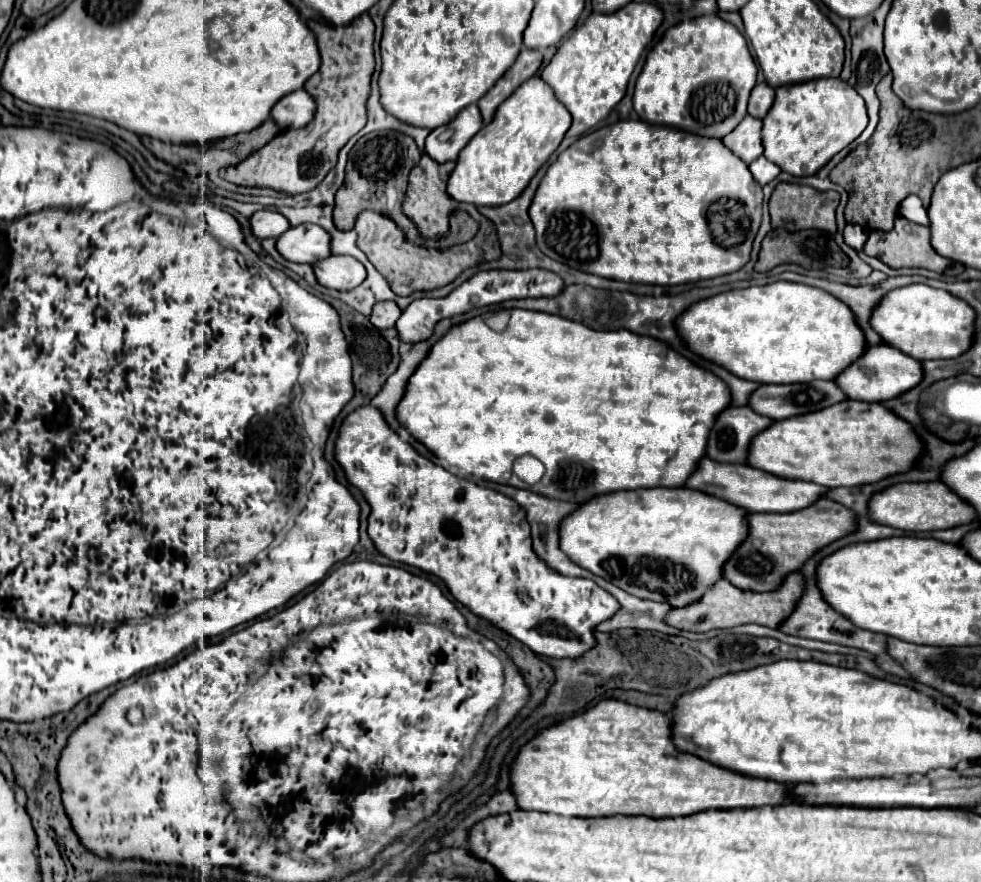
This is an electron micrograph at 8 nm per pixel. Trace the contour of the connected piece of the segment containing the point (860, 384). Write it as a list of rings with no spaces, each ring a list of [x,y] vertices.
[[[887,344],[867,348],[857,362],[853,362],[845,372],[841,372],[835,378],[835,382],[843,386],[843,392],[847,392],[851,400],[869,400],[869,402],[885,402],[897,398],[903,392],[915,388],[921,380],[923,380],[923,362],[909,358],[905,352]]]

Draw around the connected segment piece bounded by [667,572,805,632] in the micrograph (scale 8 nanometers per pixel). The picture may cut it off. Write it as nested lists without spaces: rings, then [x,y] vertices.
[[[793,572],[787,576],[783,586],[773,592],[751,592],[751,590],[739,590],[731,582],[717,582],[715,588],[711,588],[699,602],[685,606],[685,608],[673,608],[667,614],[667,624],[685,630],[685,632],[709,632],[709,630],[721,630],[721,628],[733,628],[741,624],[761,624],[769,628],[779,628],[795,610],[799,598],[805,590],[805,578],[799,572]]]

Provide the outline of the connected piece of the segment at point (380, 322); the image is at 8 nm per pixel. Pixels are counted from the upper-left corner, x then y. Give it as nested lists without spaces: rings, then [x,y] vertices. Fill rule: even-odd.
[[[389,300],[389,302],[379,302],[373,308],[369,320],[371,320],[373,326],[385,330],[385,328],[395,328],[395,322],[397,322],[399,316],[401,316],[401,308],[395,302]]]

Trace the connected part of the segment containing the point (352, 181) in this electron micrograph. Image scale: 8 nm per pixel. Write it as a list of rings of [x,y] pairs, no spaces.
[[[379,130],[379,132],[371,132],[363,138],[359,138],[359,142],[349,152],[345,182],[335,196],[335,210],[333,210],[335,226],[339,230],[351,230],[355,226],[357,216],[363,210],[375,210],[375,212],[391,218],[403,230],[407,242],[413,242],[413,244],[419,244],[425,248],[441,248],[441,250],[451,248],[455,244],[469,242],[477,234],[477,222],[463,210],[457,210],[451,216],[451,232],[441,240],[423,240],[421,236],[417,236],[415,224],[409,222],[409,218],[405,218],[405,214],[401,212],[403,190],[407,188],[407,176],[409,176],[411,168],[415,166],[415,162],[419,162],[419,158],[421,158],[421,152],[419,152],[415,140],[397,130]]]

